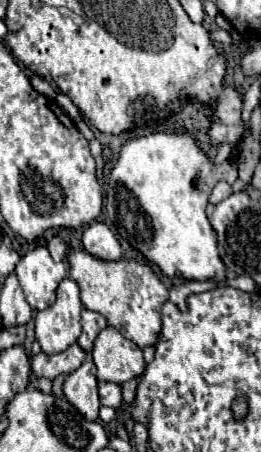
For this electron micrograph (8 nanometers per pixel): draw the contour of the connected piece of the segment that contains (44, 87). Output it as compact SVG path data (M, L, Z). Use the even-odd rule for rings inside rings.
M32 76L32 86L34 86L36 92L40 92L40 94L44 94L48 98L54 98L56 96L56 90L44 78L40 78L40 76Z

